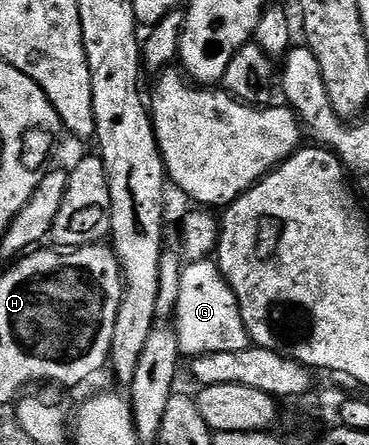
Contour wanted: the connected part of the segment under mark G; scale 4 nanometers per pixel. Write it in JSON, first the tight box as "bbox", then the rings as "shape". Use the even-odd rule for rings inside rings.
{"bbox":[175,260,249,347],"shape":[[[216,260],[190,261],[182,268],[175,328],[183,347],[237,347],[249,341],[249,332],[243,323],[239,303],[221,276]]]}

